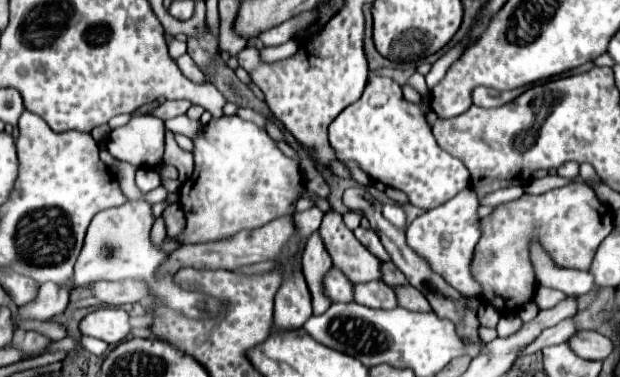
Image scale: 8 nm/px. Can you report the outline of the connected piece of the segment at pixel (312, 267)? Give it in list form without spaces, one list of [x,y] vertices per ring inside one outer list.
[[[314,233],[308,239],[306,249],[304,249],[302,271],[304,271],[306,283],[308,283],[308,289],[310,289],[310,295],[312,295],[312,307],[314,307],[316,315],[324,313],[332,305],[332,301],[326,297],[324,287],[322,287],[322,279],[330,271],[330,267],[332,267],[330,255],[326,253],[320,235]]]

